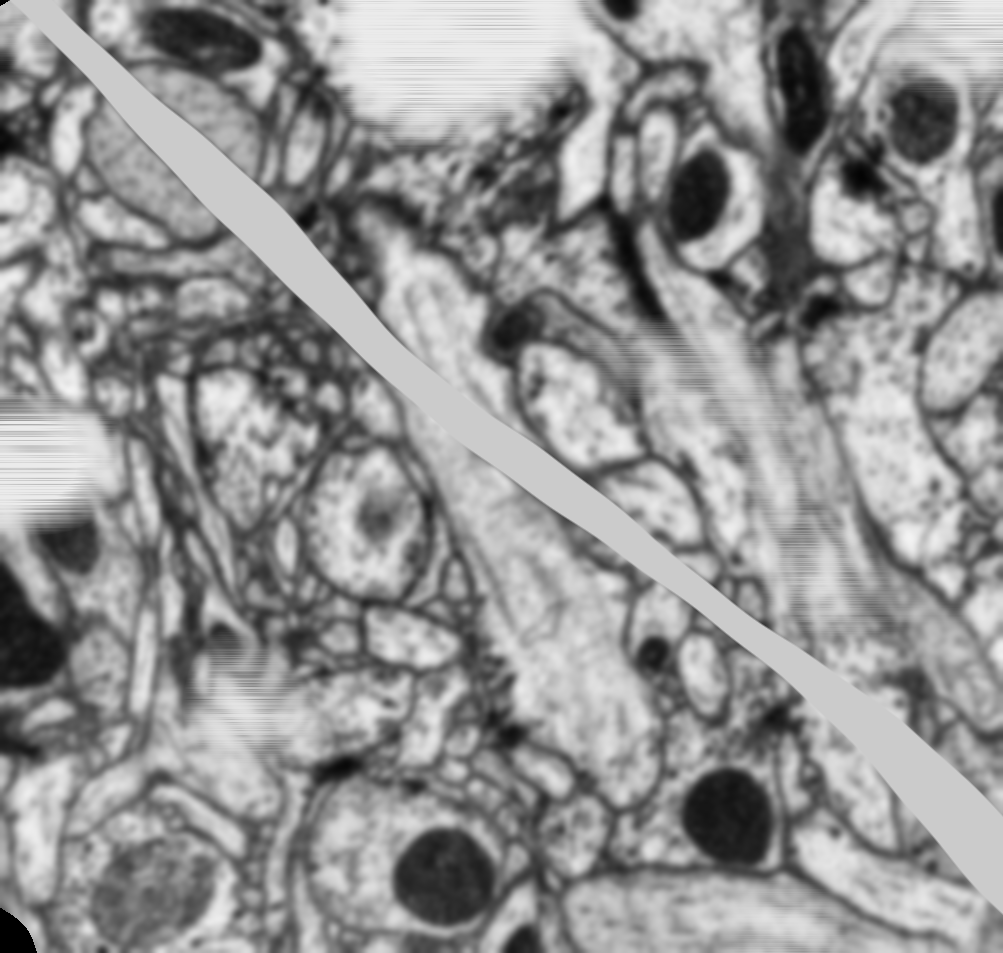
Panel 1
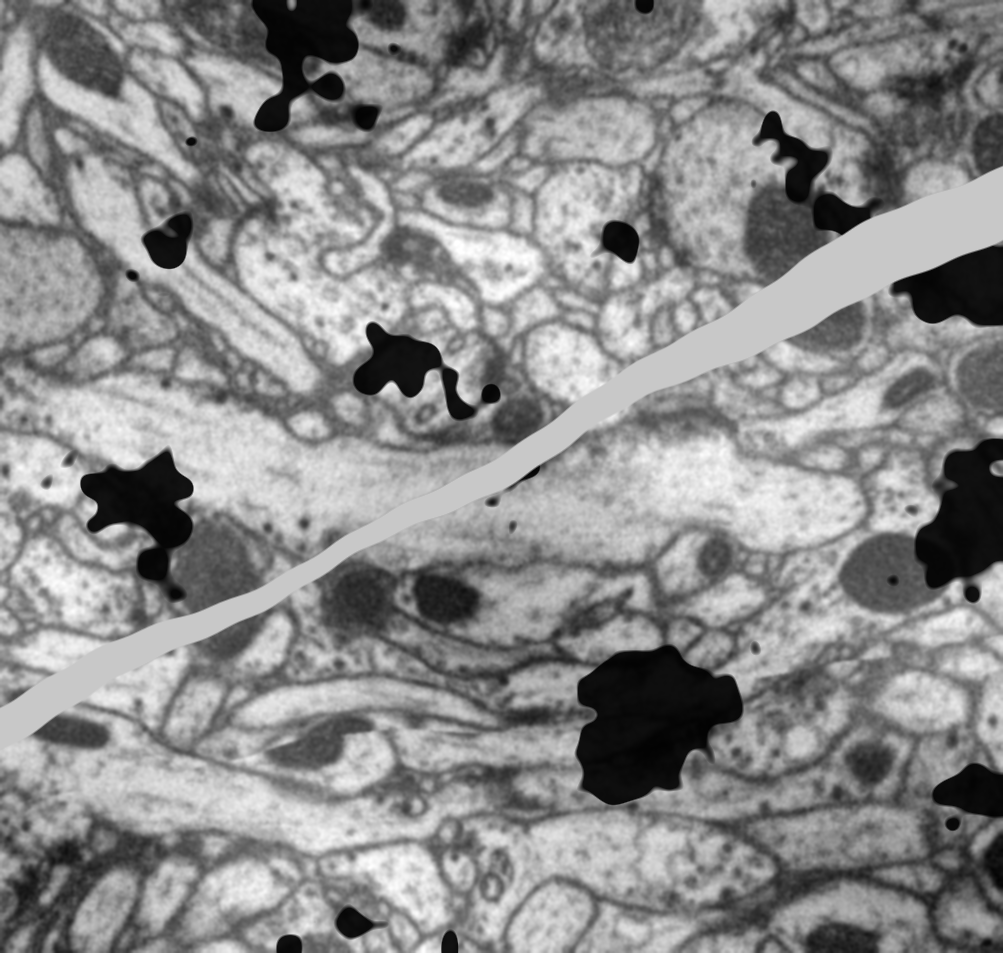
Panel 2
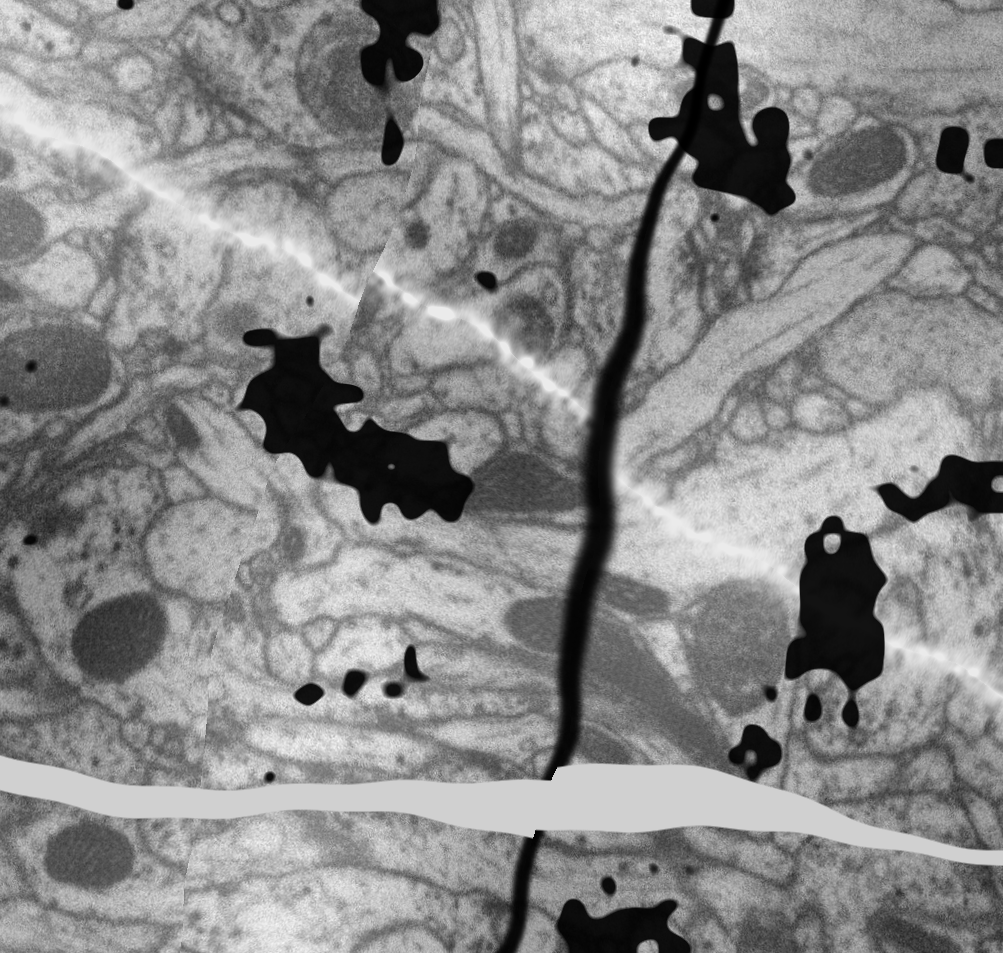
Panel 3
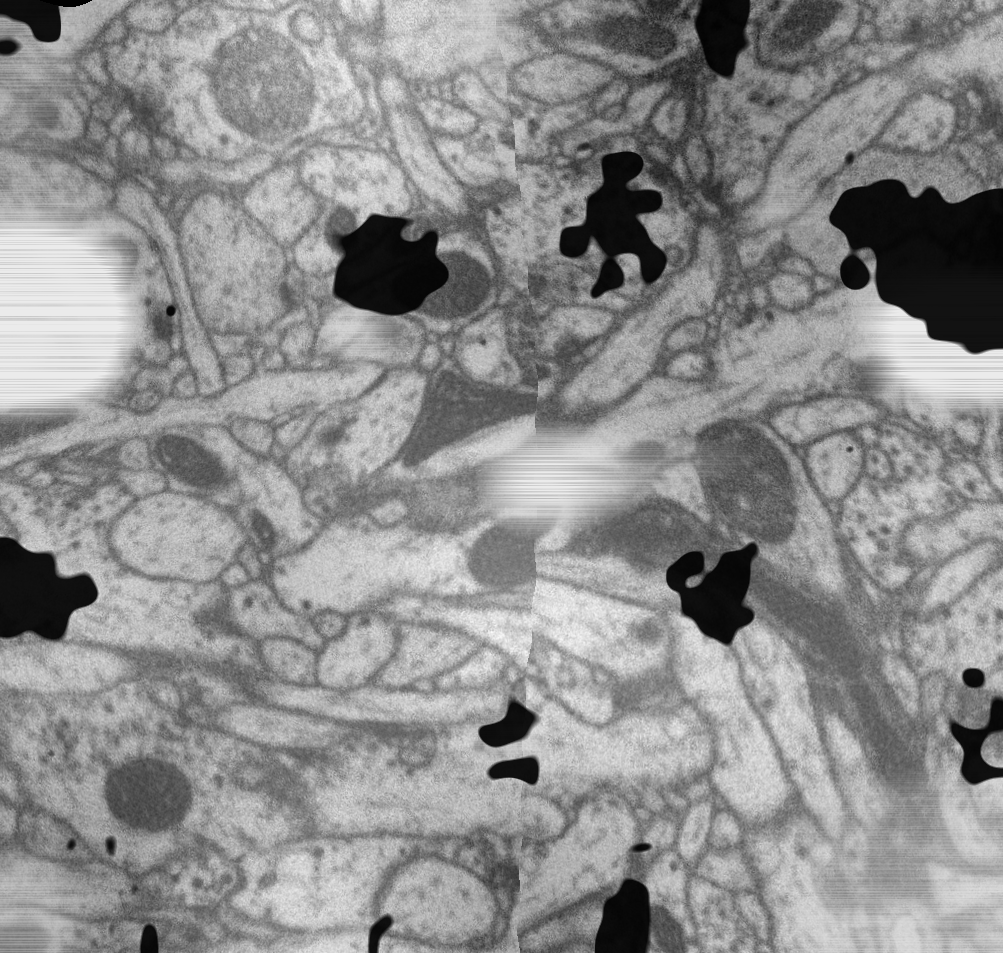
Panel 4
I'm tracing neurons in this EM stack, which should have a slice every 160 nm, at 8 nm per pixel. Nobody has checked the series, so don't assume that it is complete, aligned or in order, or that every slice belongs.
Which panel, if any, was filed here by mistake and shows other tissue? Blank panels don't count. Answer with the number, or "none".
none

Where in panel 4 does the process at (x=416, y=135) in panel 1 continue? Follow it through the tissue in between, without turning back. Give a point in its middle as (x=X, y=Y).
(x=834, y=464)

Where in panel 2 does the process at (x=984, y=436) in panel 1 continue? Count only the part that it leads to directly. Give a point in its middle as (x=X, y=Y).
(x=623, y=951)

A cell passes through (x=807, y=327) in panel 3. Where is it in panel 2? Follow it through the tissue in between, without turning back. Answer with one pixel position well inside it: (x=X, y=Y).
(x=104, y=195)

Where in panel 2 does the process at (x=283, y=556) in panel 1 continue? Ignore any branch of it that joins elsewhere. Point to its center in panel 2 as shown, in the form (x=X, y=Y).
(x=460, y=310)

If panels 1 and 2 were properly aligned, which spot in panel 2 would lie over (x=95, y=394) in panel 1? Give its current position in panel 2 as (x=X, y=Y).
(x=156, y=87)

